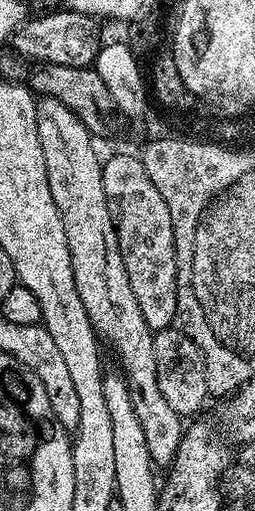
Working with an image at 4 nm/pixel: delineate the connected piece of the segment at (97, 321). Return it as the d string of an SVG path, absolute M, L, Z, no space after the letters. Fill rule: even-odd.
M40 96L37 99L36 121L38 142L42 142L42 159L46 161L46 182L50 182L50 195L54 198L54 206L58 206L58 214L62 214L62 226L66 226L66 242L70 246L70 258L74 266L74 286L78 286L82 306L86 306L86 314L90 314L90 322L97 337L106 345L107 351L109 348L116 355L116 360L120 363L119 371L128 382L130 398L134 402L134 412L138 414L138 422L142 422L142 430L146 434L146 446L150 446L153 465L171 465L176 457L180 440L184 437L186 424L182 416L166 402L159 390L154 356L154 334L150 326L146 326L146 318L142 318L138 298L134 298L130 278L126 278L126 266L122 266L122 250L118 246L114 222L106 202L106 190L102 186L102 156L96 153L97 141L88 127L78 118L78 114L74 114L70 106L58 102L58 98Z

